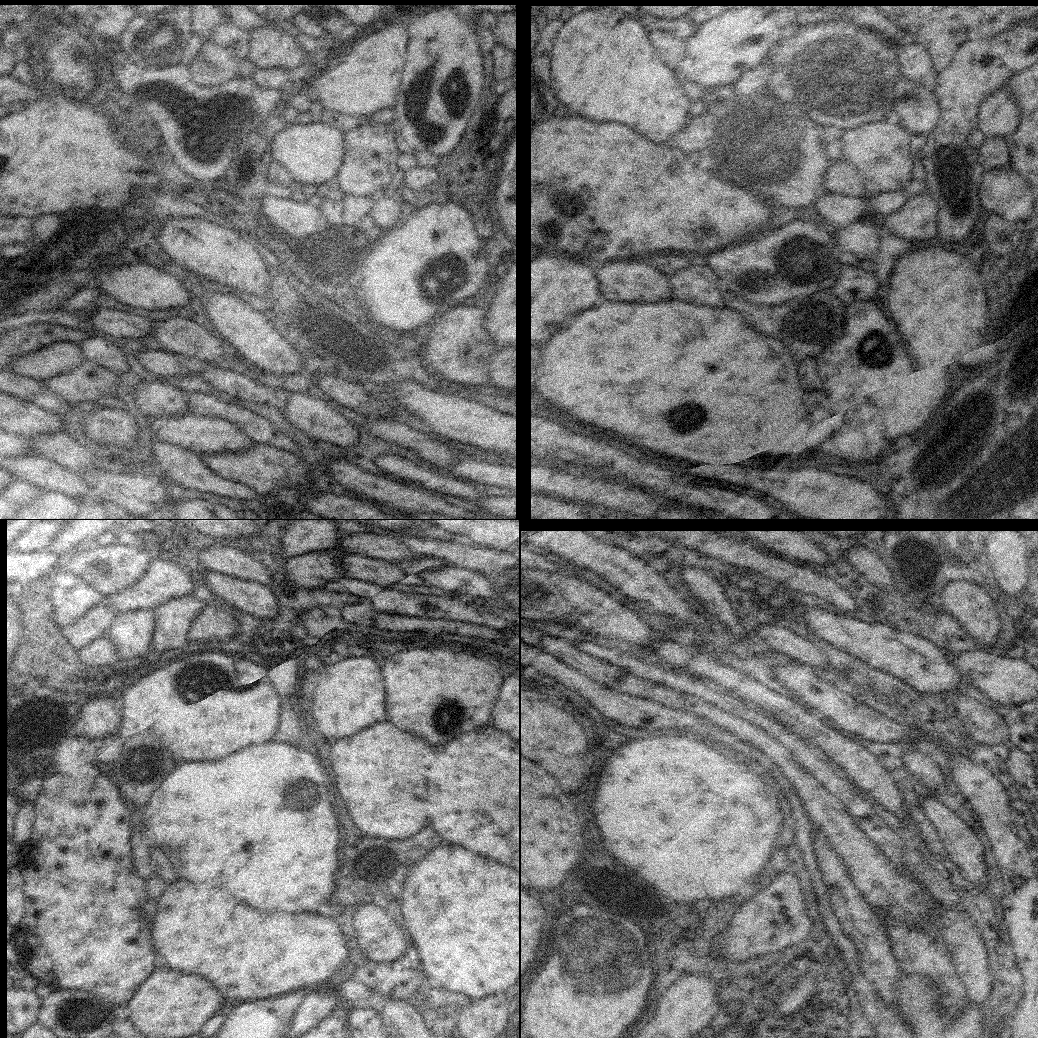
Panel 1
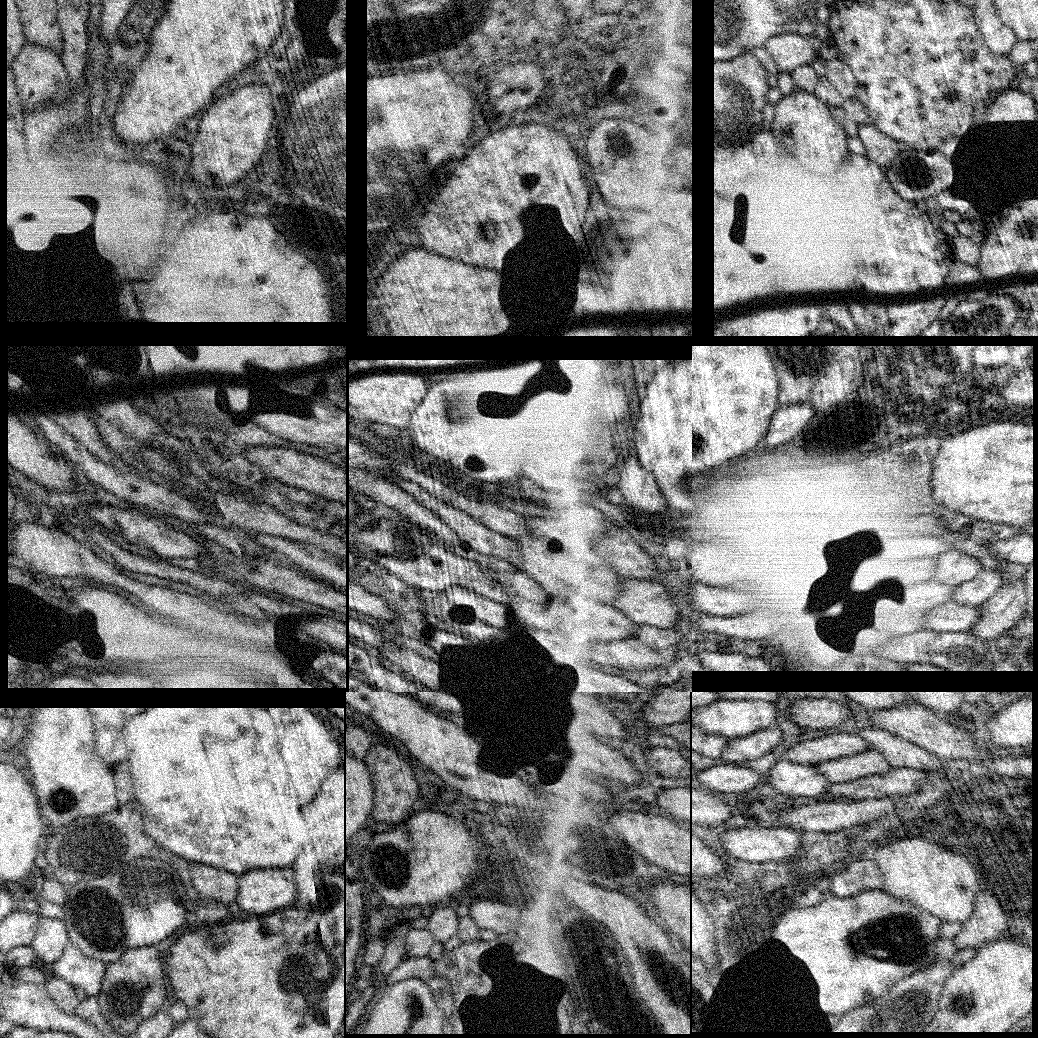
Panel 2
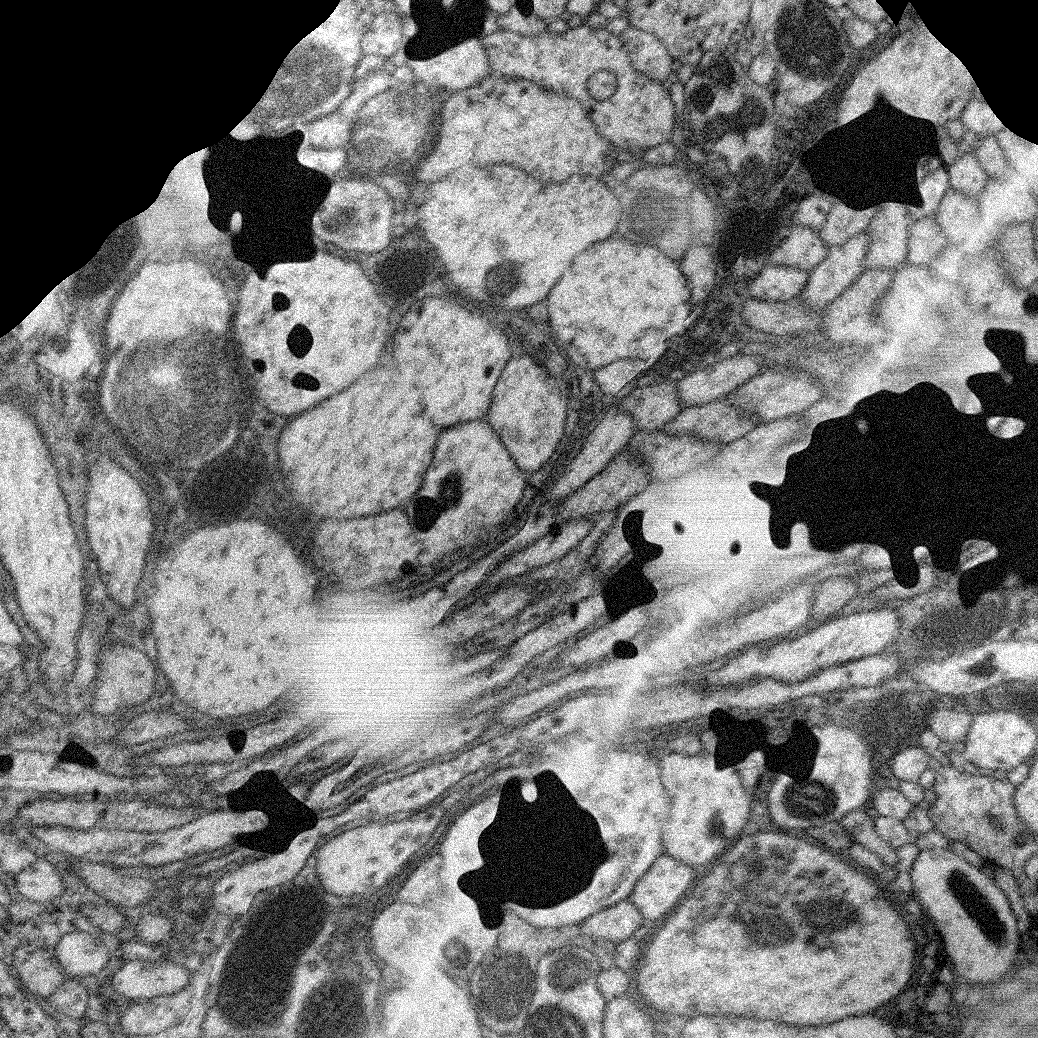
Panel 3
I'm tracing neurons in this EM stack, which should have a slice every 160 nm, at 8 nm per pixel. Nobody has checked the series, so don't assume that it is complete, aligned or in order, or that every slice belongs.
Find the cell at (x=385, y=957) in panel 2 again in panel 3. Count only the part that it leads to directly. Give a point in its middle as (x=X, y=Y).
(x=860, y=825)

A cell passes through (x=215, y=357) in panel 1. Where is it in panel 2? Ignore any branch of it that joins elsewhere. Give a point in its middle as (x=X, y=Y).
(x=683, y=802)

